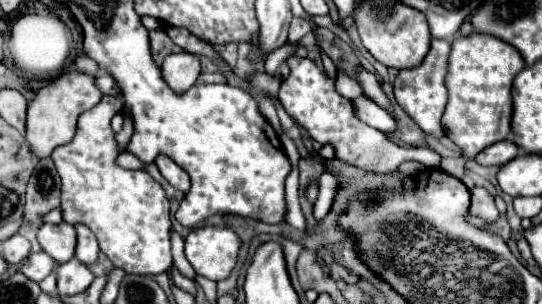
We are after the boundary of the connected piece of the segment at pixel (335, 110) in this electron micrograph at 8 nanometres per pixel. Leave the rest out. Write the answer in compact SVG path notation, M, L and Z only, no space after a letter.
M292 55L286 59L286 65L290 67L290 73L280 85L280 95L278 95L280 105L300 127L308 131L308 135L314 141L318 141L320 145L332 145L336 159L374 173L390 173L406 159L414 159L427 167L440 165L442 157L436 151L392 143L382 131L362 123L354 115L352 101L340 97L334 91L334 81L328 75L324 75L320 69L314 69L308 57Z

